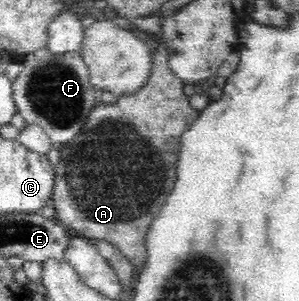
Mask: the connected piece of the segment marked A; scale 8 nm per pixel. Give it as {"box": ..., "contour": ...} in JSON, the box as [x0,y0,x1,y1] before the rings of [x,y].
{"box":[50,25,201,268],"contour":[[[126,25],[126,27],[128,30],[132,31],[138,39],[146,44],[150,44],[150,47],[152,47],[154,56],[152,74],[146,81],[146,84],[136,94],[119,96],[114,103],[97,104],[97,106],[92,109],[92,112],[90,112],[89,119],[87,120],[84,131],[81,132],[80,136],[75,136],[74,141],[59,148],[61,157],[57,164],[57,168],[55,169],[55,185],[50,204],[54,205],[54,208],[56,209],[56,220],[62,222],[66,228],[74,228],[74,230],[77,230],[79,236],[84,236],[89,240],[94,238],[111,242],[111,244],[113,244],[130,261],[130,263],[135,267],[142,268],[147,260],[146,235],[149,226],[158,214],[160,214],[160,211],[162,210],[166,199],[170,196],[170,192],[172,192],[177,179],[177,162],[181,147],[181,136],[190,128],[190,125],[198,118],[201,111],[192,108],[192,105],[189,103],[189,97],[182,91],[182,88],[184,88],[182,80],[170,70],[167,55],[168,52],[165,50],[165,45],[161,39],[161,35],[151,35],[148,34],[148,32],[142,32],[142,30],[138,30],[132,25]]]}

